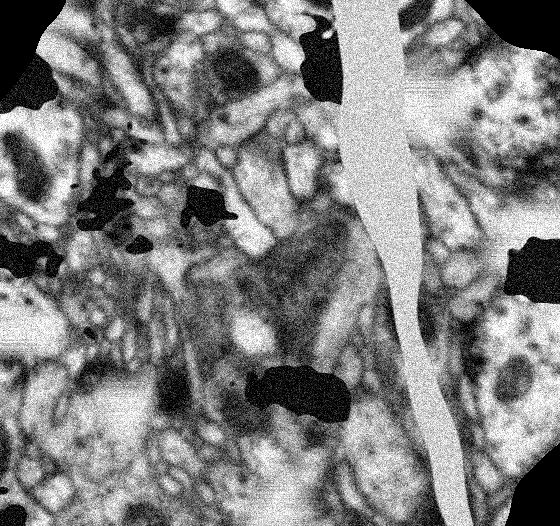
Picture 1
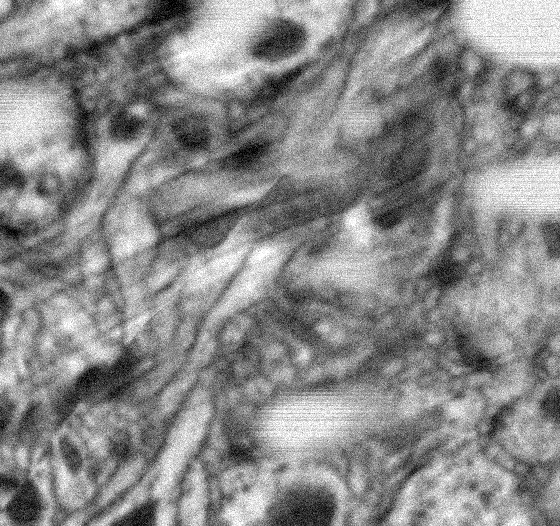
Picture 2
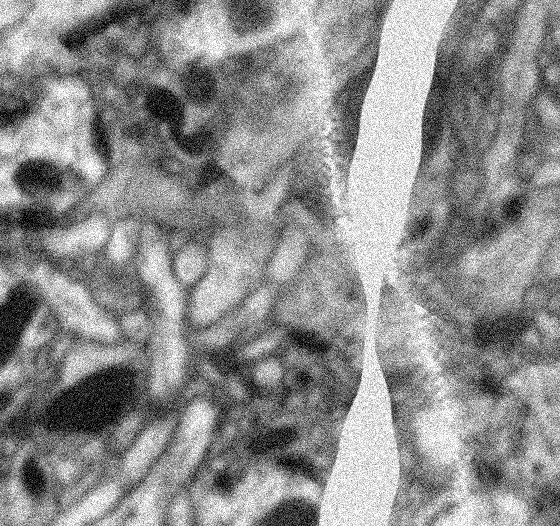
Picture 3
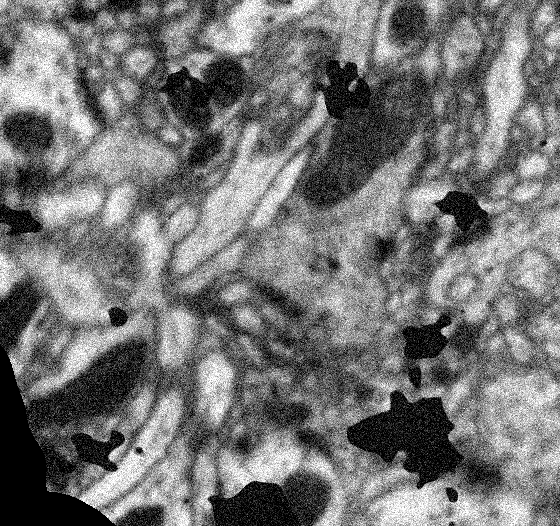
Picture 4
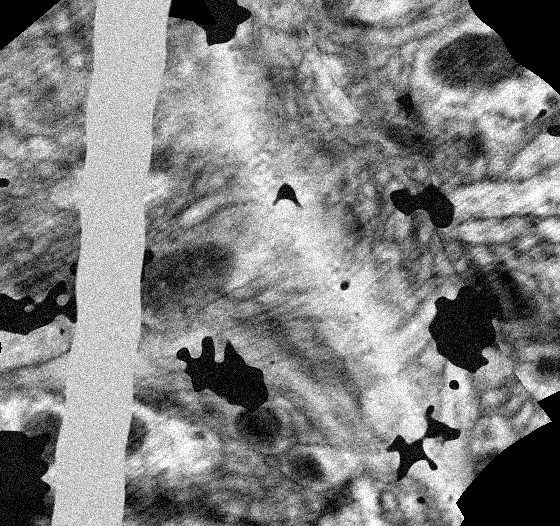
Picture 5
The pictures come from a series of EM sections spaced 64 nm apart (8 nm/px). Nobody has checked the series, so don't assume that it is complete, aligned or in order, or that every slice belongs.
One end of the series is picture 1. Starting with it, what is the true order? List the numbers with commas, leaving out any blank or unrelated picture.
1, 2, 5, 3, 4

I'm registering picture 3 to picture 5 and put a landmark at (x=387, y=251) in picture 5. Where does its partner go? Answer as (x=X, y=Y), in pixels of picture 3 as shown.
(x=258, y=351)

